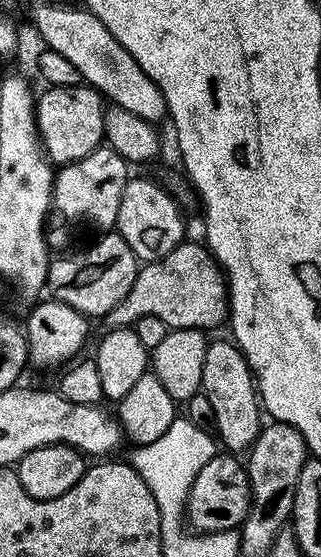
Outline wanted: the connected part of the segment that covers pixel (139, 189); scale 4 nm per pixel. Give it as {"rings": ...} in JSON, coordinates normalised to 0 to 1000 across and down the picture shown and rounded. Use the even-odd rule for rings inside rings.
{"rings":[[[396,320],[374,354],[361,420],[399,433],[399,447],[411,447],[442,472],[498,469],[498,461],[523,461],[523,454],[536,454],[536,447],[548,447],[576,424],[567,420],[579,415],[579,400],[567,395],[555,368],[558,359],[502,327]]]}

